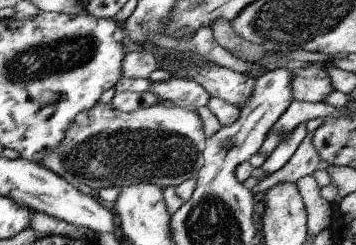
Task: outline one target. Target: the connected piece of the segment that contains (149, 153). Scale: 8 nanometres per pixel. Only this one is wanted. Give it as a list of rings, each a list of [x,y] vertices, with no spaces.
[[[98,102],[71,118],[62,140],[55,147],[42,153],[39,164],[74,188],[78,184],[86,184],[92,190],[100,190],[140,183],[150,183],[163,189],[175,187],[185,180],[196,178],[203,165],[205,138],[201,128],[202,122],[192,109],[155,104],[125,113],[112,108],[108,103]]]

